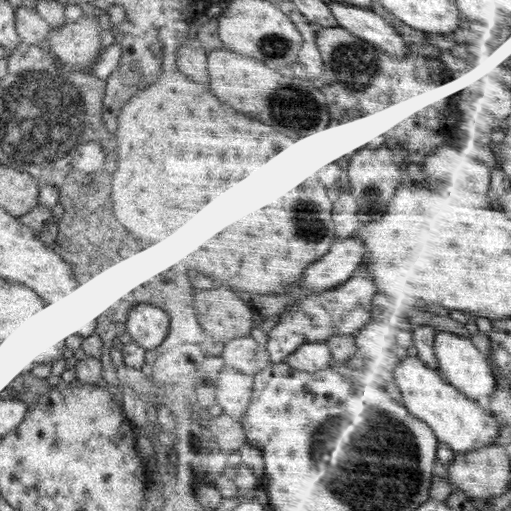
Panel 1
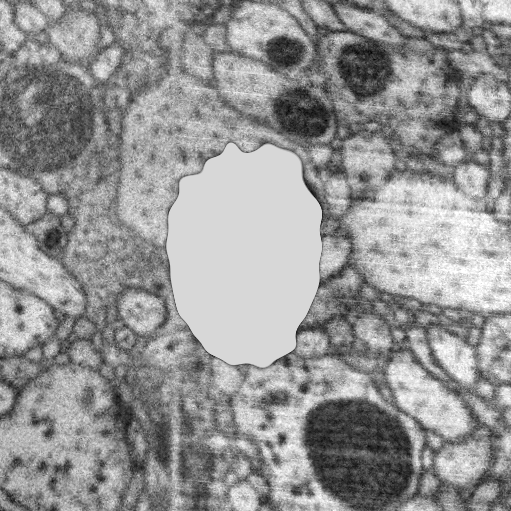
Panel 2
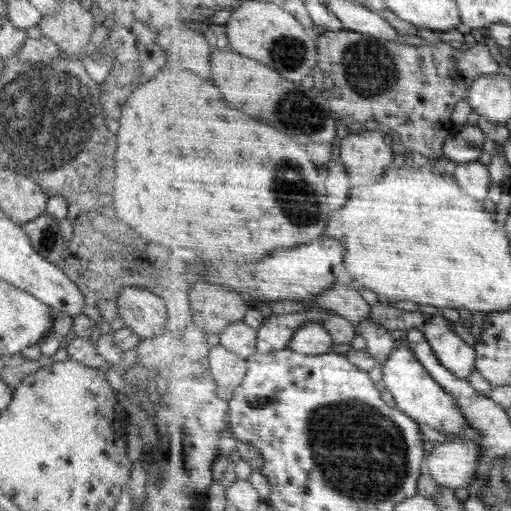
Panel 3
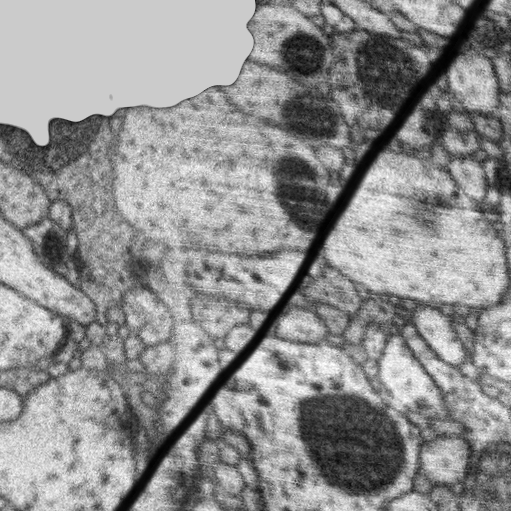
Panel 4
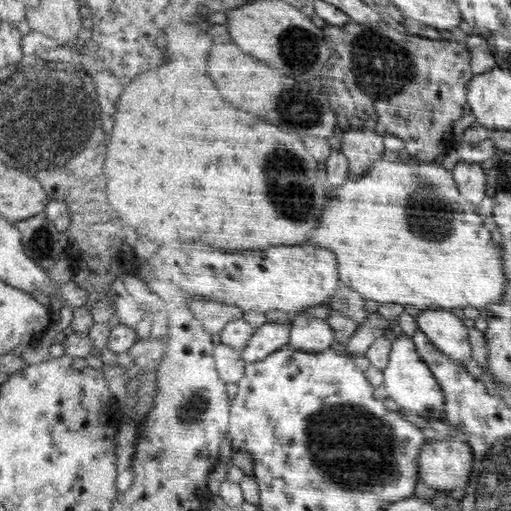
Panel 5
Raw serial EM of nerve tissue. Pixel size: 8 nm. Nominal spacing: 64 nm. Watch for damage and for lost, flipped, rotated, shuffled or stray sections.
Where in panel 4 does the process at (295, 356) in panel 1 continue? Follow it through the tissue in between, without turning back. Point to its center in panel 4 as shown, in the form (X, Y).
(304, 325)

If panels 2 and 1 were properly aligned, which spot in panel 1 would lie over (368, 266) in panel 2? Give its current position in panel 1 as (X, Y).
(372, 278)

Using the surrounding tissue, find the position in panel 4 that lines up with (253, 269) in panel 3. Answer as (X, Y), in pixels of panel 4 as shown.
(258, 272)

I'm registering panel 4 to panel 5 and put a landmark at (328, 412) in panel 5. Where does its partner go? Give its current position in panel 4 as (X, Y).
(328, 405)

